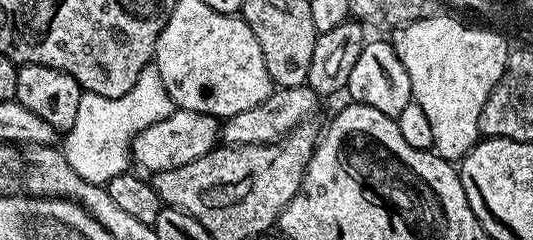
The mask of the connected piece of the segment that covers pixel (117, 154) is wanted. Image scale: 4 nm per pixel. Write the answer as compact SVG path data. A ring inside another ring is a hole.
M150 62L139 74L135 86L119 98L82 91L75 122L64 133L63 151L67 162L79 178L92 184L108 185L111 178L130 171L133 140L147 126L167 118L175 110L173 100L159 78L156 63Z

